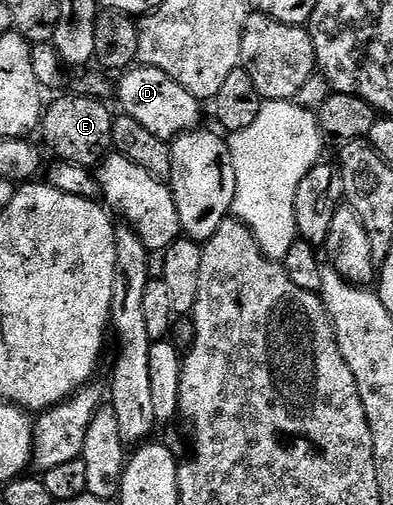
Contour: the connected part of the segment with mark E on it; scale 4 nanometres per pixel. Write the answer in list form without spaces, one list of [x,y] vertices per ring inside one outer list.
[[[87,93],[80,95],[64,95],[47,104],[42,120],[42,132],[48,147],[57,156],[57,160],[66,163],[76,163],[89,169],[99,168],[109,153],[113,150],[112,125],[114,114],[104,104],[103,98]]]

